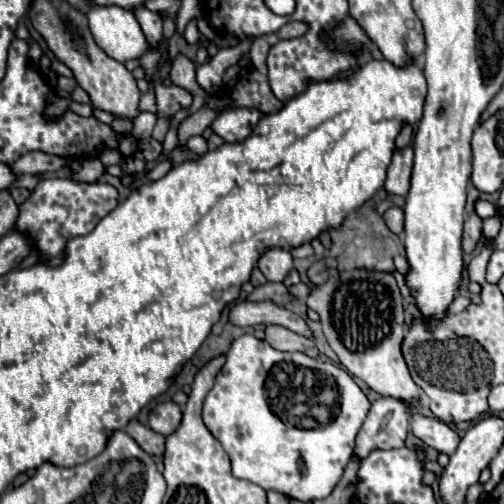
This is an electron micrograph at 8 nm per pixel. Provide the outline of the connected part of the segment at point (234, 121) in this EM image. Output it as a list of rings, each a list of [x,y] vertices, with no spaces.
[[[228,108],[212,122],[212,130],[226,142],[240,142],[252,134],[252,128],[256,128],[260,118],[264,118],[264,114],[254,108]]]

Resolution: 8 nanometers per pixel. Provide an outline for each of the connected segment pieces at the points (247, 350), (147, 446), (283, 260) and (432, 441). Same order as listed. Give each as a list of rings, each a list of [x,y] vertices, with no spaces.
[[[244,334],[226,352],[226,362],[204,400],[204,424],[230,456],[236,478],[250,480],[264,490],[276,490],[288,498],[310,502],[326,498],[342,478],[368,408],[368,398],[344,368],[314,360],[302,352],[274,350],[266,340]]]
[[[136,418],[128,422],[126,432],[138,442],[138,446],[152,454],[152,456],[162,456],[164,454],[164,436],[160,436],[158,432],[152,432],[148,426],[140,424]]]
[[[268,248],[262,252],[256,266],[270,282],[282,282],[292,270],[292,254],[284,248]]]
[[[414,414],[410,420],[410,426],[414,430],[414,434],[428,446],[436,448],[438,452],[444,454],[452,454],[458,446],[458,432],[454,428],[450,428],[448,424],[444,424],[442,420],[434,420],[434,418],[426,418],[420,414]]]

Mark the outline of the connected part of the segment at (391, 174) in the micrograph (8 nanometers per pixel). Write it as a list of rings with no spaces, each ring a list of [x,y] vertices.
[[[412,146],[402,148],[402,150],[394,150],[392,156],[392,164],[388,168],[388,178],[384,182],[384,190],[390,194],[398,194],[398,196],[406,196],[408,194],[408,186],[410,186],[410,172],[412,172]]]

